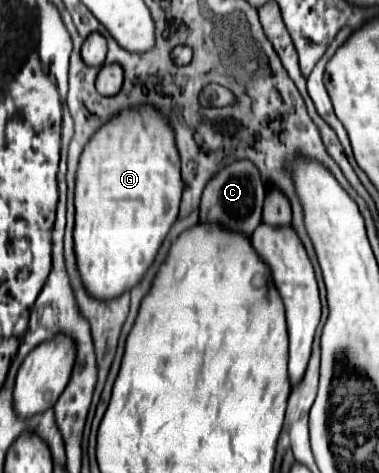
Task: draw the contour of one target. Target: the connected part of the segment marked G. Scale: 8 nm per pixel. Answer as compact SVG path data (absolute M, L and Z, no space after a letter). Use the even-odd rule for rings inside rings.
M139 105L125 109L89 139L81 153L75 177L75 253L81 279L95 299L121 295L141 281L177 219L181 191L183 181L179 173L175 133L169 119L155 107Z

